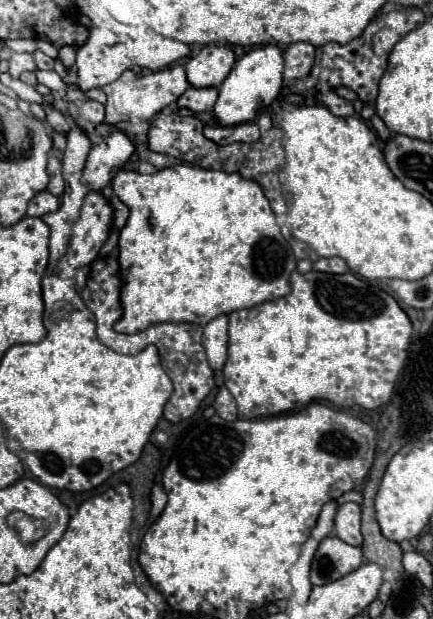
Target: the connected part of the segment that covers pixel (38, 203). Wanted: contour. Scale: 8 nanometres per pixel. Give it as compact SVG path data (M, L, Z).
M41 191L41 193L37 193L37 195L29 201L27 215L43 217L43 215L47 215L47 213L57 211L57 207L59 207L59 199L57 199L55 195L51 195L49 191Z

